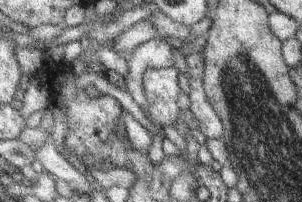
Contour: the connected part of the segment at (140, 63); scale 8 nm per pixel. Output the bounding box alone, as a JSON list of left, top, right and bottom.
[124,38,175,118]

